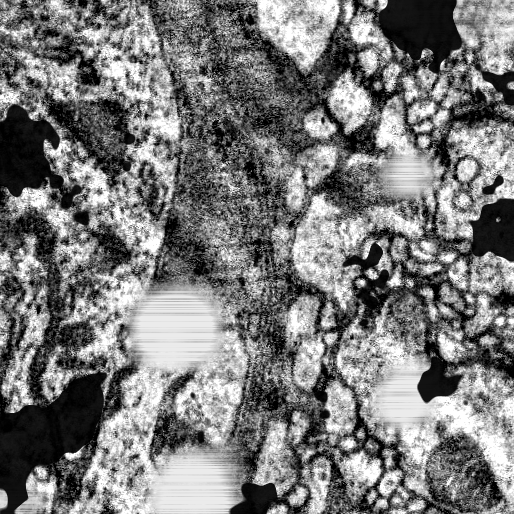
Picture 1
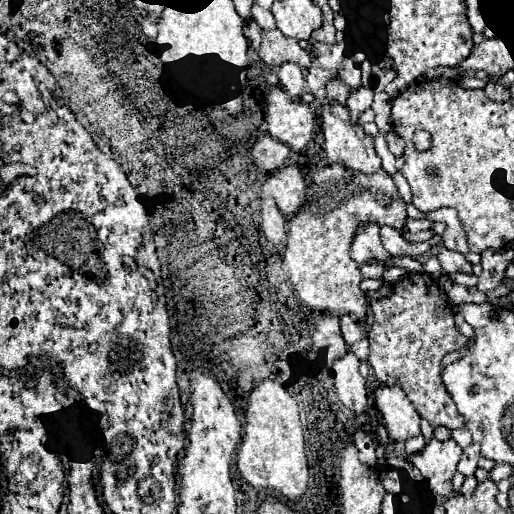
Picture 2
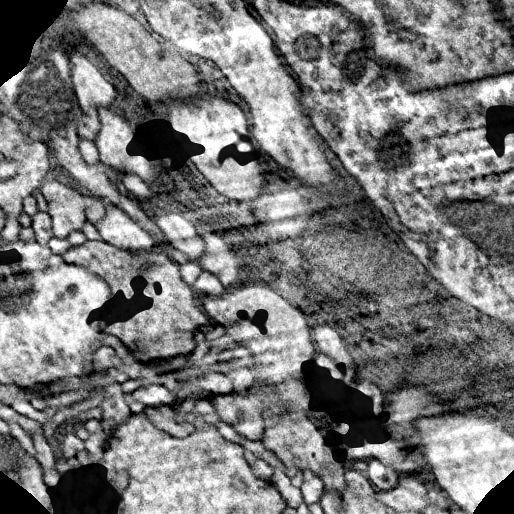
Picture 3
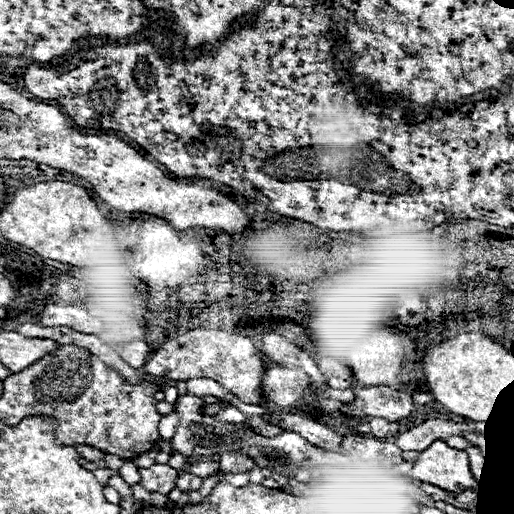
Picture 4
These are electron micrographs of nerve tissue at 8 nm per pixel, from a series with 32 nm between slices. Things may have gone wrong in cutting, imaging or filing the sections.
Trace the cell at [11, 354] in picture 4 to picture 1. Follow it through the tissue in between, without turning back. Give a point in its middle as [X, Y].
[340, 412]

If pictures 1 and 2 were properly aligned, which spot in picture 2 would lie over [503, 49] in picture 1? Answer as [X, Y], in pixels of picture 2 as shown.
[411, 16]

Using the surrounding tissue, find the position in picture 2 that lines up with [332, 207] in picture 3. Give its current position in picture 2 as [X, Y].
[205, 336]

